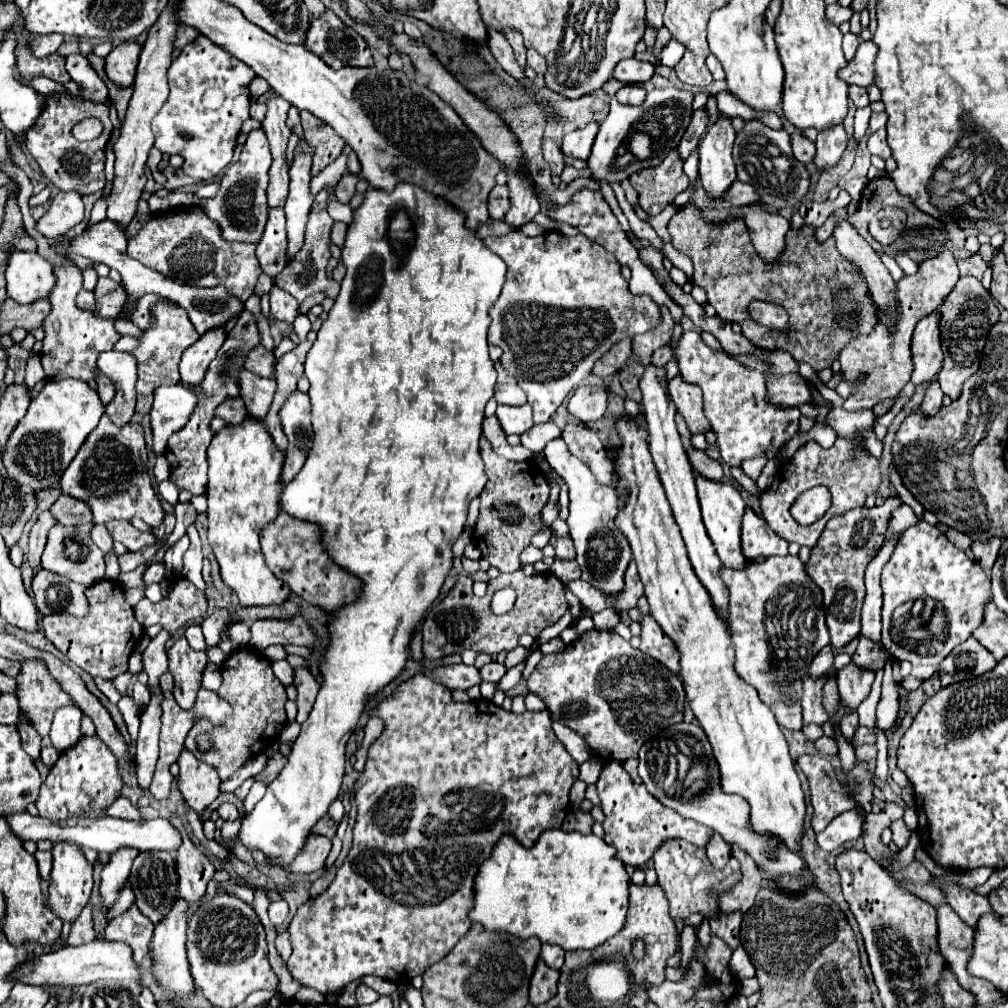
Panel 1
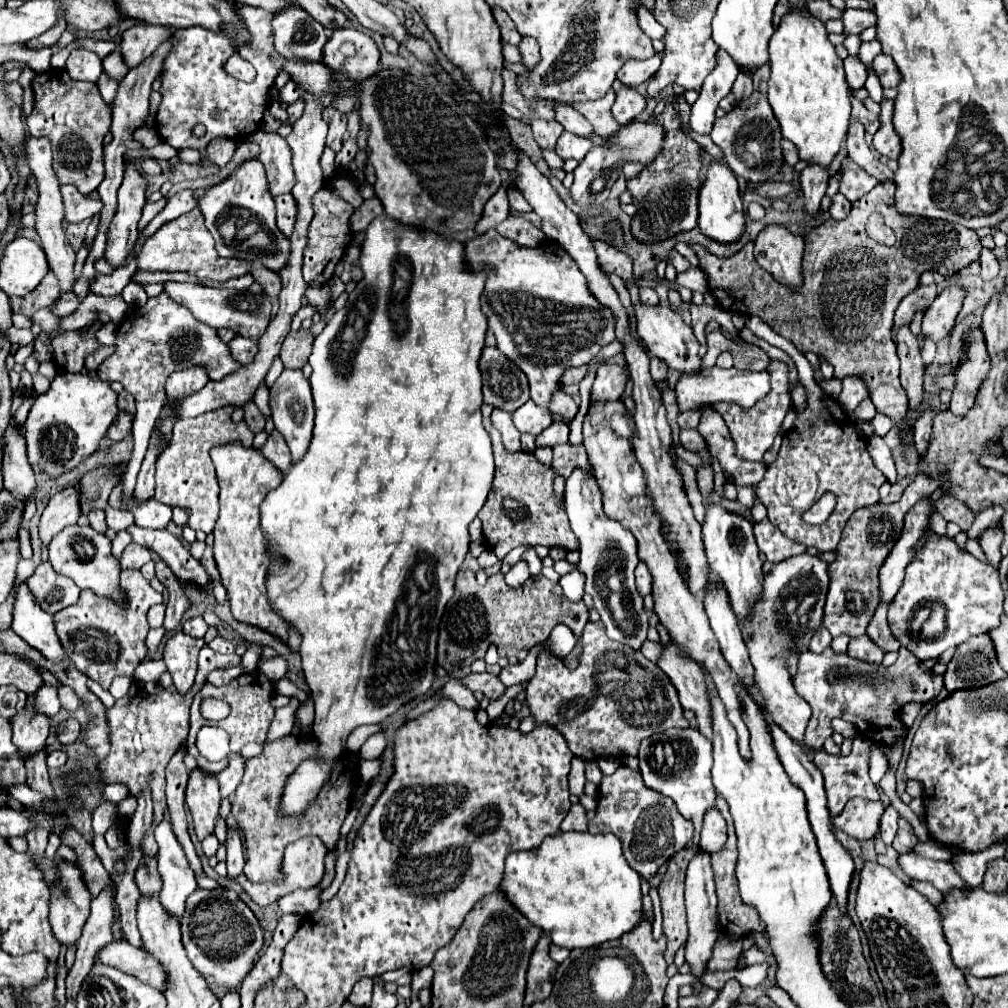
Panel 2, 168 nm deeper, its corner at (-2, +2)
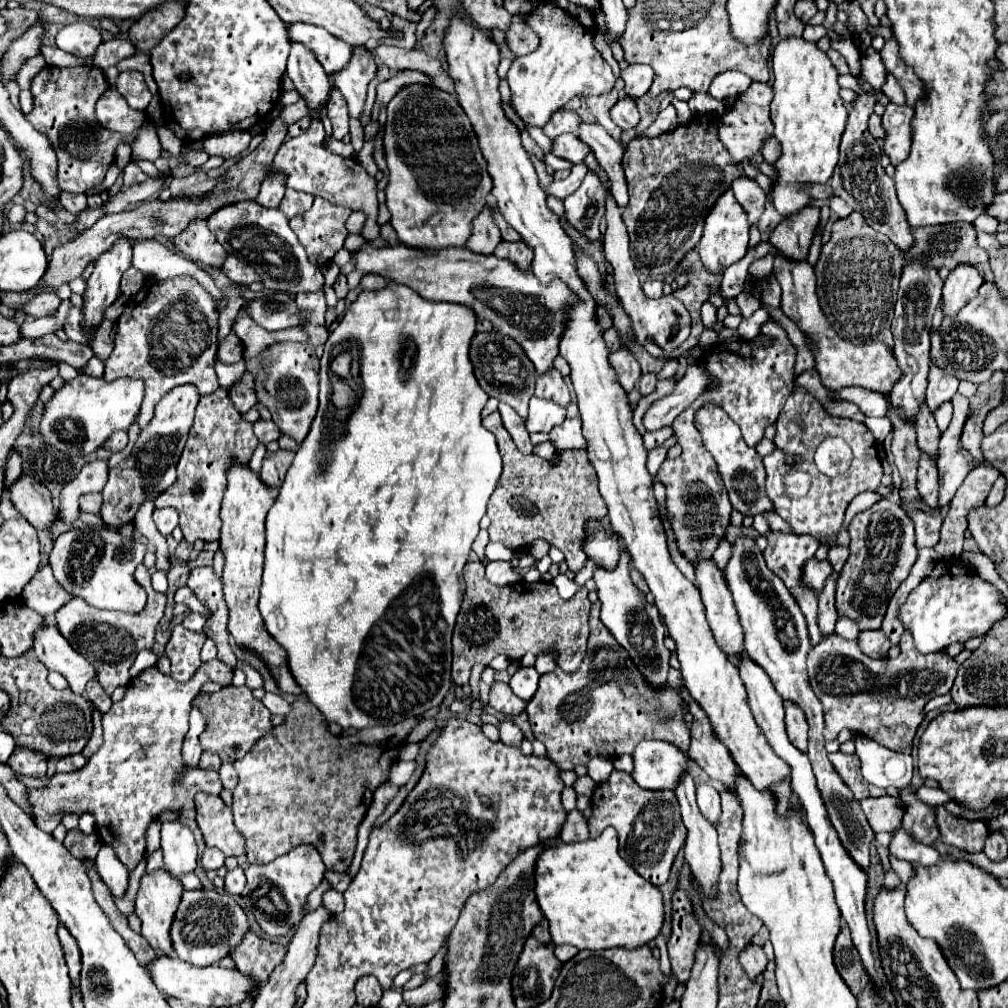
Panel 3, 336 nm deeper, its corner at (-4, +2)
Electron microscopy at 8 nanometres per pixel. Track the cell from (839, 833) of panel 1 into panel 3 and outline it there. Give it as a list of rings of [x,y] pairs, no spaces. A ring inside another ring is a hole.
[[[892,796],[864,798],[864,800],[860,800],[860,806],[862,806],[874,834],[890,832],[900,826],[904,810],[898,806],[896,798],[892,798]]]

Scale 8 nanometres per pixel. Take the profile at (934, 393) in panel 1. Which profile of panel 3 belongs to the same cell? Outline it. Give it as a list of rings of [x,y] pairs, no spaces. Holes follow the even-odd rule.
[[[922,452],[918,466],[918,492],[930,508],[936,508],[936,478],[938,478],[936,460],[926,452]]]

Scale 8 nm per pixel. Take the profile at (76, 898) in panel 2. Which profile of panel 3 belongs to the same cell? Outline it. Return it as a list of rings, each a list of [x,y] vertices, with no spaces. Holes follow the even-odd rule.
[[[58,924],[58,938],[60,938],[62,948],[64,948],[66,964],[70,968],[70,978],[72,978],[74,984],[78,984],[78,976],[80,976],[80,950],[78,950],[78,944],[76,944],[74,936],[68,936],[68,928],[64,928],[64,924]]]

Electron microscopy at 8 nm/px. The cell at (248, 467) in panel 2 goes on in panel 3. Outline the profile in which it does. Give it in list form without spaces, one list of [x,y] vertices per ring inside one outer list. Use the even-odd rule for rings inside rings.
[[[232,460],[226,472],[228,486],[224,490],[222,500],[222,532],[220,532],[220,552],[224,554],[224,600],[230,608],[230,620],[228,630],[234,636],[236,644],[254,648],[270,666],[280,690],[300,694],[302,688],[294,680],[290,668],[288,668],[288,654],[286,650],[268,634],[264,628],[264,620],[258,610],[258,596],[260,596],[260,584],[262,584],[262,562],[264,562],[264,516],[270,508],[270,504],[278,496],[278,488],[266,486],[260,480],[260,474],[248,468],[248,464],[242,464],[238,460]]]

